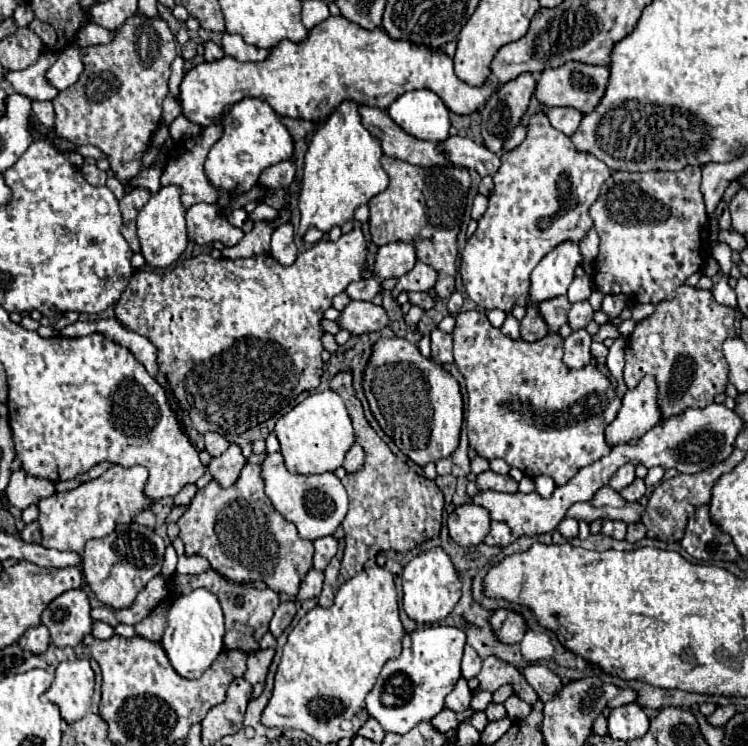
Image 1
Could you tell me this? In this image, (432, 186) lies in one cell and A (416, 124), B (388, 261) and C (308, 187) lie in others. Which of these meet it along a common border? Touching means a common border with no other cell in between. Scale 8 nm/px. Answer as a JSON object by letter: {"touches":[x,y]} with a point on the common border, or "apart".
{"A":"apart","B":{"touches":[403,241]},"C":{"touches":[387,176]}}

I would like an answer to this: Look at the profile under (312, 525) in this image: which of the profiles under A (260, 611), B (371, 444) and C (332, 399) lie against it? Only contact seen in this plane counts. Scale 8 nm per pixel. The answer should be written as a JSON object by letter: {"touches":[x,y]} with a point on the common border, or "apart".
{"A":"apart","B":{"touches":[348,501]},"C":{"touches":[296,472]}}

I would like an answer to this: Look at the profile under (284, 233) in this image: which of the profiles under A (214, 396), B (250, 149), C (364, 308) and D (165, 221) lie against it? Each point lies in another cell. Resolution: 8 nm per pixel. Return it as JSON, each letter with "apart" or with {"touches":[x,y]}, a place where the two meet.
{"A":{"touches":[281,263]},"B":"apart","C":"apart","D":"apart"}

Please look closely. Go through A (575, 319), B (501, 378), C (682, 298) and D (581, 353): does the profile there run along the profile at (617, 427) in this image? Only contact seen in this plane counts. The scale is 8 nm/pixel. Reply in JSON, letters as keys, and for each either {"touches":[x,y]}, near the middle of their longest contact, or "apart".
{"A":"apart","B":{"touches":[611,422]},"C":{"touches":[657,391]},"D":"apart"}

